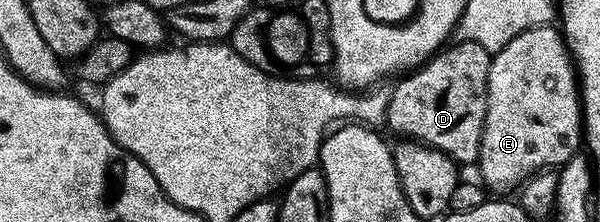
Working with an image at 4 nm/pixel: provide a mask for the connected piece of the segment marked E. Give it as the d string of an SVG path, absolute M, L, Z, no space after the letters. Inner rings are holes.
M552 26L518 34L488 65L488 109L478 161L481 178L492 188L512 188L537 170L552 166L548 164L567 164L581 144L578 77L563 36Z

